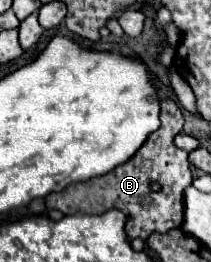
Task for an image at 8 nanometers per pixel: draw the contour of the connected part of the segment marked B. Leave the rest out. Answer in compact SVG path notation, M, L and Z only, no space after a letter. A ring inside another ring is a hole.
M174 99L162 101L160 111L160 129L154 131L146 143L138 149L138 153L118 165L114 171L102 177L94 177L82 183L72 183L60 193L52 193L46 197L48 209L58 209L64 215L74 213L106 213L110 209L120 209L126 217L126 233L128 239L148 239L152 233L168 233L170 229L182 225L184 219L184 189L192 185L192 171L188 163L188 153L174 145L174 137L182 131L184 117ZM158 181L162 191L152 193L150 183Z

